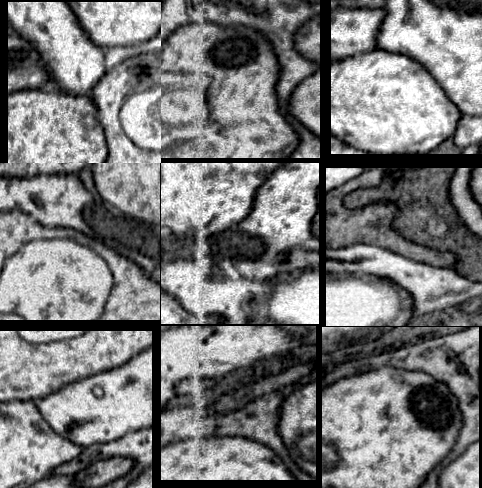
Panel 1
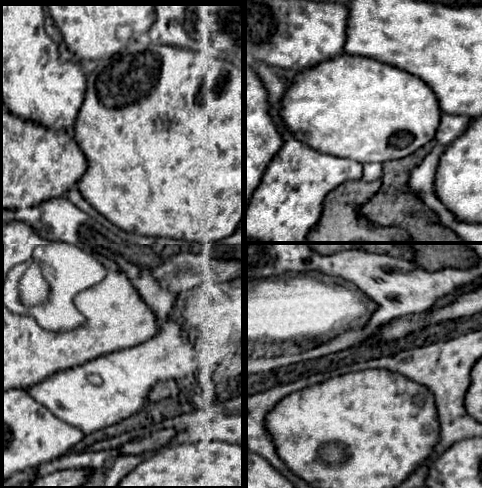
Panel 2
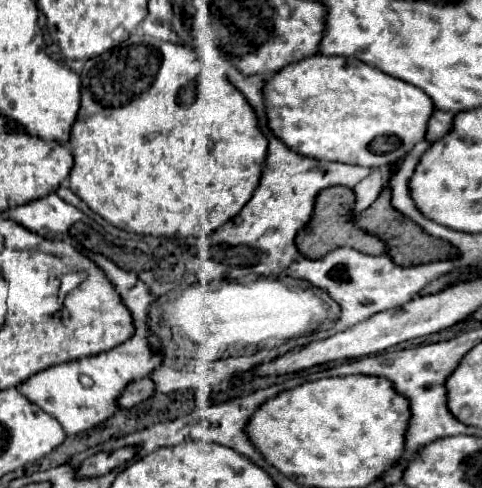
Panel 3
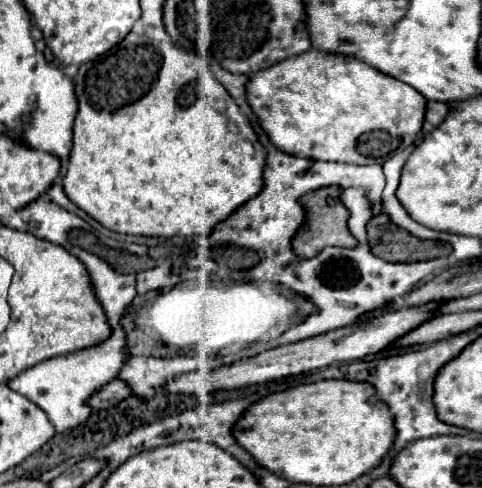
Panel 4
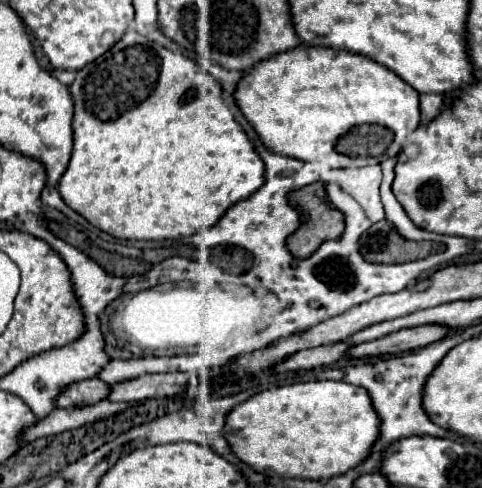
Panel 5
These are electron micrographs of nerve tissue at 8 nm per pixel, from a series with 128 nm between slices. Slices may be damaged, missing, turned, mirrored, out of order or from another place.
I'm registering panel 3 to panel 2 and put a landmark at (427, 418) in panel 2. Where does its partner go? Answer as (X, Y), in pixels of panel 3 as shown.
(421, 418)

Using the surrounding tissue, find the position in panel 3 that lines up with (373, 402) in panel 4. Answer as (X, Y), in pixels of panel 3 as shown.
(373, 402)

